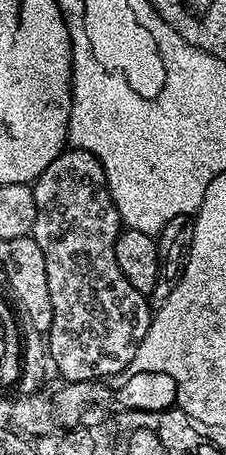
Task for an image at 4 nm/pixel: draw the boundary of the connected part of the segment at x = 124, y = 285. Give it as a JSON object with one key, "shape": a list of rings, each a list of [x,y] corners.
{"shape":[[[69,147],[64,153],[57,156],[55,163],[51,163],[51,167],[47,167],[47,171],[43,171],[43,175],[39,175],[37,180],[32,182],[31,188],[35,195],[35,223],[31,236],[35,239],[35,243],[39,243],[39,251],[43,251],[43,259],[47,259],[47,288],[51,291],[51,315],[53,318],[47,334],[48,360],[52,364],[53,361],[57,364],[57,369],[62,373],[62,378],[65,381],[88,383],[98,379],[116,378],[118,373],[125,370],[127,363],[131,363],[131,359],[135,359],[135,351],[139,347],[139,343],[143,343],[143,335],[147,335],[149,330],[151,310],[146,294],[135,291],[135,287],[131,287],[131,283],[127,283],[127,279],[123,279],[123,271],[119,271],[119,263],[115,263],[115,243],[123,226],[119,211],[109,194],[103,167],[95,155],[82,149]]]}

